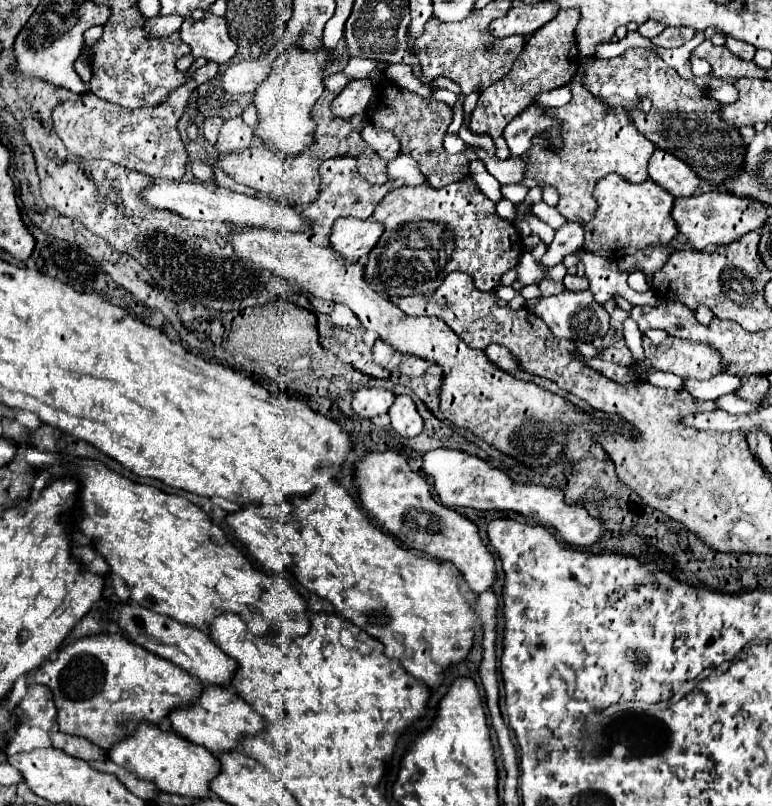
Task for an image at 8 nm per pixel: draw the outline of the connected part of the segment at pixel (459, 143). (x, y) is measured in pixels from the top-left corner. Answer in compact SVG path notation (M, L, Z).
M446 135L444 137L444 149L448 153L464 153L470 161L478 159L478 153L474 153L474 149L470 149L470 145L466 145L458 135Z

